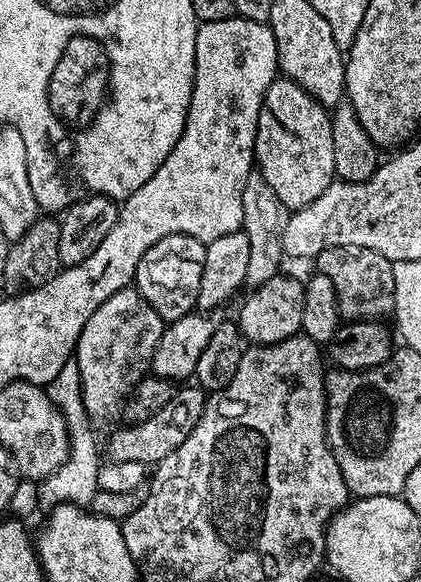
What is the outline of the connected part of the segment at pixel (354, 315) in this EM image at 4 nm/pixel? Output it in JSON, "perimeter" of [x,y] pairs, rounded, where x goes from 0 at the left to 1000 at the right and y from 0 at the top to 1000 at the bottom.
{"perimeter":[[[846,423],[772,426],[772,433],[762,433],[743,447],[743,457],[755,469],[781,474],[781,481],[791,481],[791,495],[800,502],[805,543],[817,555],[888,553],[936,541],[933,460],[929,448],[905,440],[905,433]]]}

